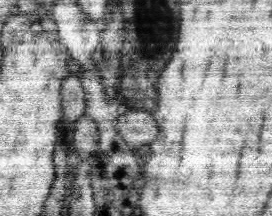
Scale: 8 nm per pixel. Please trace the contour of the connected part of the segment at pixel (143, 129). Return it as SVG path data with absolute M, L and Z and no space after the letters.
M120 110L117 112L118 131L133 149L155 141L159 127L155 117L145 110Z

